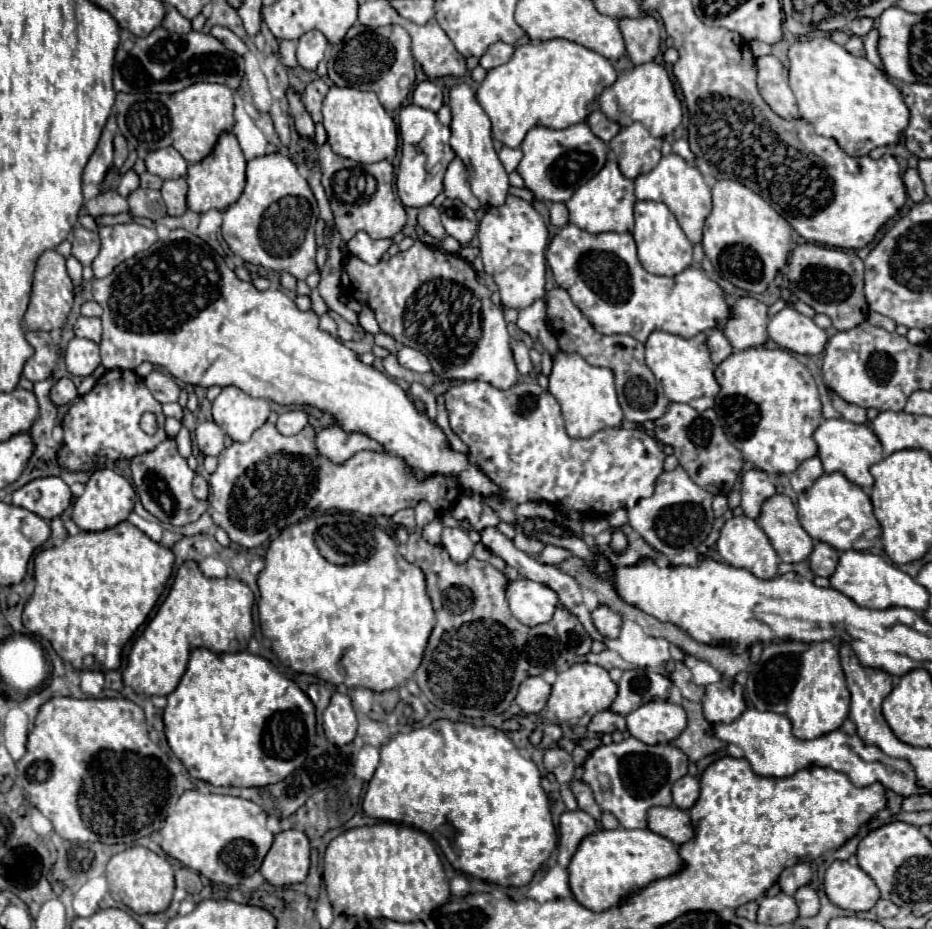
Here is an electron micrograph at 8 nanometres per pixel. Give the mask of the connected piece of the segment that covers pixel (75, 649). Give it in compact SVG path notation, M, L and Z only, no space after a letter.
M130 522L102 532L78 532L62 546L36 554L36 588L24 606L22 622L28 632L46 638L56 654L76 670L116 670L124 644L156 606L172 564L172 550L156 544Z

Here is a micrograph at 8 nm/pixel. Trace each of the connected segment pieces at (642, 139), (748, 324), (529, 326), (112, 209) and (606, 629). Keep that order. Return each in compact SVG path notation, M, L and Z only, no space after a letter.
M634 122L618 132L610 142L612 152L618 158L620 170L626 178L636 178L638 174L650 172L660 162L662 140L654 138L642 124Z
M738 298L732 306L732 318L726 322L726 338L738 350L762 346L768 342L768 306L756 298Z
M546 298L536 300L532 306L522 308L518 312L518 328L522 328L524 332L528 332L532 338L538 336L540 342L544 344L544 348L554 356L558 350L558 342L554 338L554 334L548 330L546 326Z
M106 190L92 200L84 202L84 214L88 216L102 216L102 214L122 214L128 212L128 202L118 192Z
M598 606L592 612L592 622L604 638L618 638L620 626L622 626L622 616L618 612L610 610L608 606Z

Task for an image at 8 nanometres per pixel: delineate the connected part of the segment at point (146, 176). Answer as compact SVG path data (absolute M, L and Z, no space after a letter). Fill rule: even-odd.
M144 172L144 174L140 174L140 186L142 186L142 188L160 190L160 186L162 186L162 180L160 180L158 176L150 174L150 172Z

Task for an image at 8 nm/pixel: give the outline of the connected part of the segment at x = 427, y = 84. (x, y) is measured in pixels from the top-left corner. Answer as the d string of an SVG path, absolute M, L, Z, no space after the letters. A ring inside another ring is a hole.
M432 80L420 82L420 84L414 88L414 94L412 94L412 102L414 102L416 106L428 108L428 110L434 110L434 112L440 110L442 100L444 100L444 94L442 94L442 90L440 90Z

